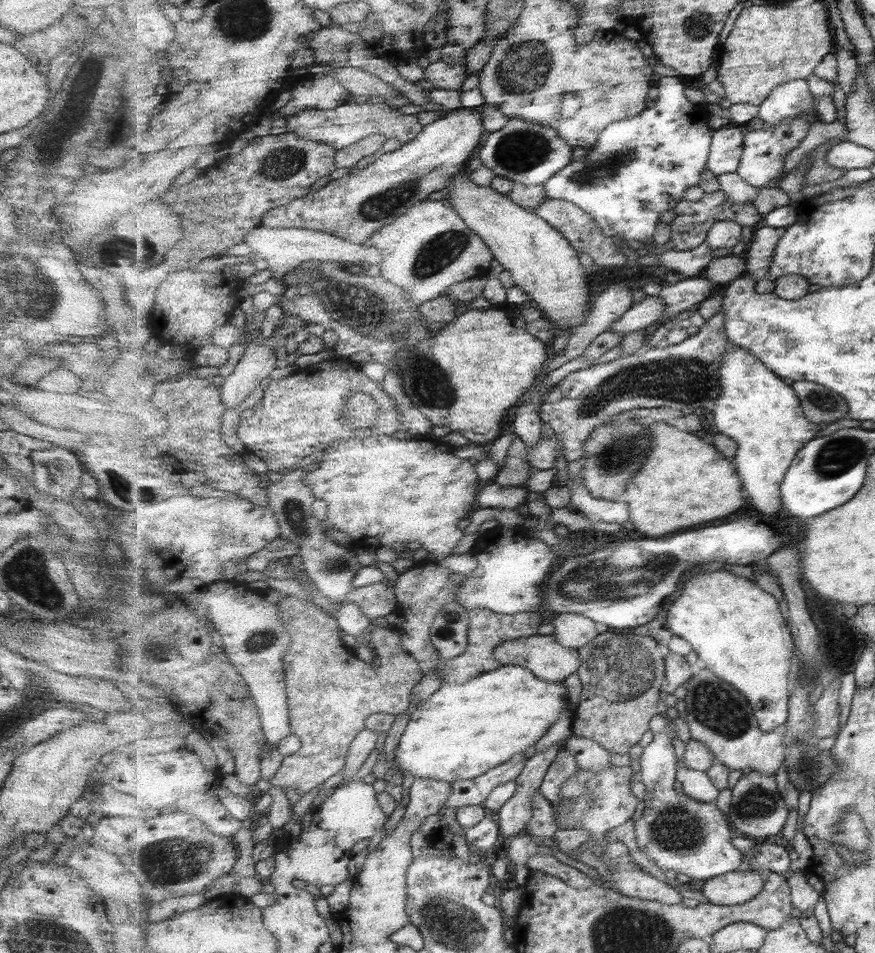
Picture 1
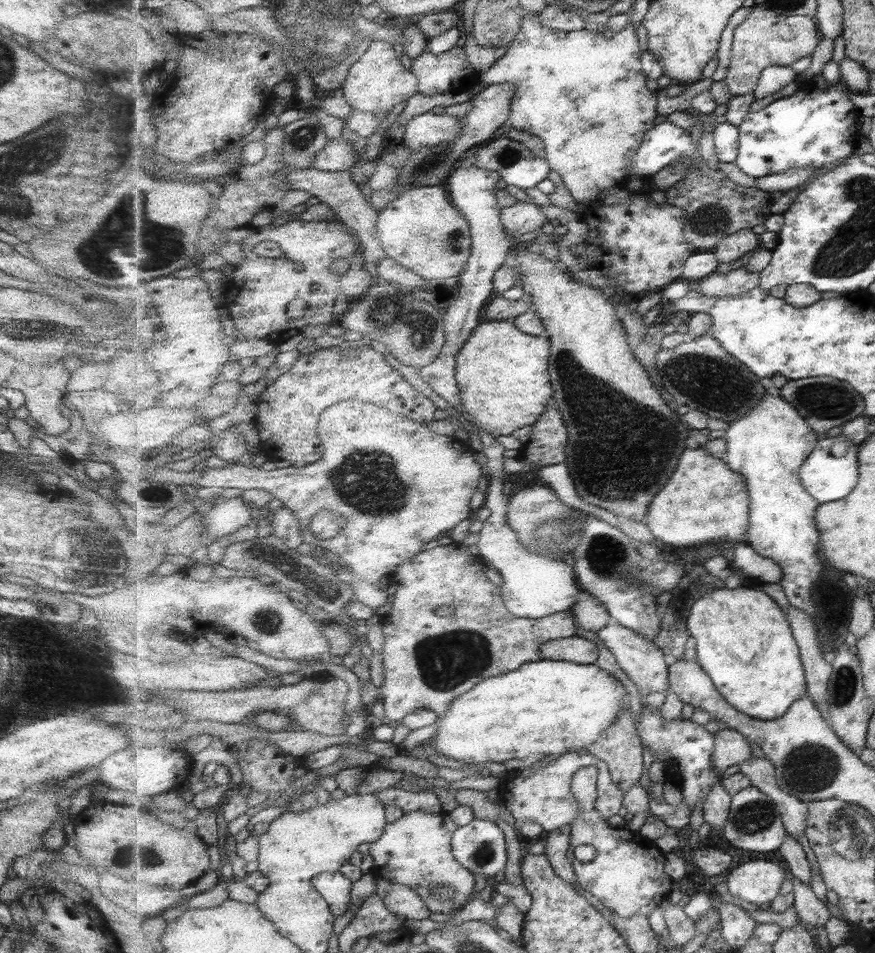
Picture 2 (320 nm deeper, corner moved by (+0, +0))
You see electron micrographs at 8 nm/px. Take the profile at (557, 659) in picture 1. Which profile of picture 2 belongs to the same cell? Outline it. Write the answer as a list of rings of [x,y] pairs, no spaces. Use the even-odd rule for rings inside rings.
[[[575,636],[549,641],[541,647],[543,660],[561,660],[577,664],[595,665],[599,658],[599,646],[593,640]]]

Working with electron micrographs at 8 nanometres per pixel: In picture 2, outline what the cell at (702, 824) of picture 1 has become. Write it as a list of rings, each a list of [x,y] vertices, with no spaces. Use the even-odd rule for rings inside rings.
[[[608,625],[595,633],[616,658],[620,668],[636,686],[639,686],[640,690],[645,690],[649,694],[662,691],[669,693],[671,691],[669,683],[670,666],[665,660],[664,650],[659,649],[653,641],[622,625]]]

